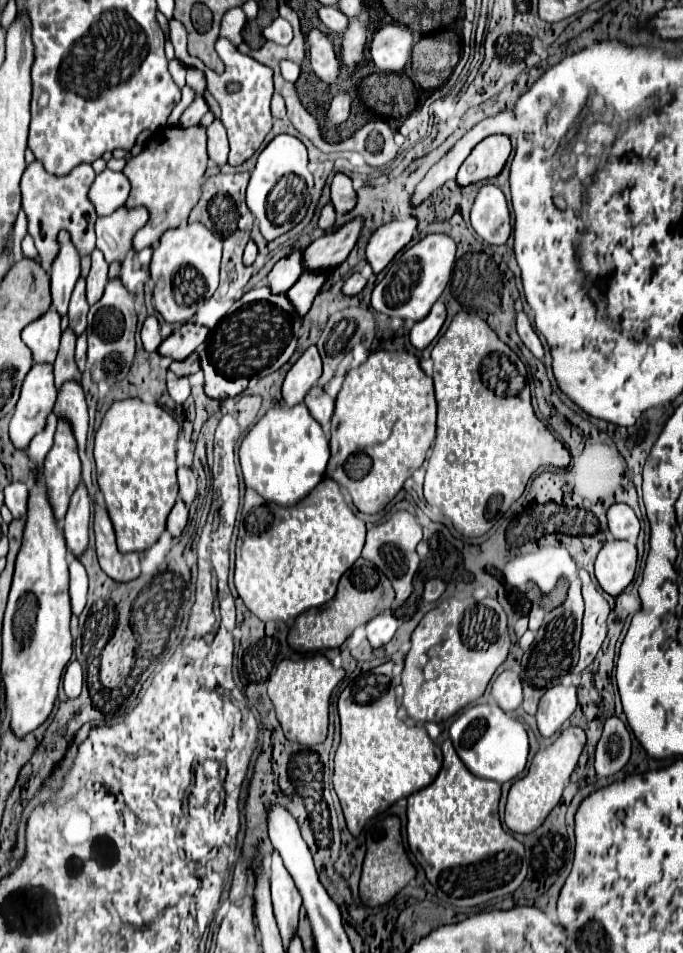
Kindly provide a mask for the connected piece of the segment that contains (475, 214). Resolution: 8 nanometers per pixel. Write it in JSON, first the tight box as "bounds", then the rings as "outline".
{"bounds":[470,183,512,245],"outline":[[[492,183],[480,189],[470,219],[474,231],[490,245],[504,245],[512,235],[512,219],[506,197]]]}

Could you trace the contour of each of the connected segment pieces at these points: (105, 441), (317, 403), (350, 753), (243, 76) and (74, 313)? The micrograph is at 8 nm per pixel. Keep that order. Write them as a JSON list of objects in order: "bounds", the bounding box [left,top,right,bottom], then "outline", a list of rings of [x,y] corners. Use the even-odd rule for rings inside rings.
[{"bounds":[94,399,180,553],"outline":[[[124,399],[124,401],[116,401],[108,409],[108,413],[102,419],[100,429],[96,431],[94,459],[96,459],[96,471],[98,471],[98,487],[104,495],[106,509],[108,509],[108,515],[116,531],[118,549],[122,553],[146,551],[158,541],[158,537],[166,529],[168,513],[174,507],[176,495],[178,495],[176,449],[174,449],[178,429],[180,427],[176,419],[170,413],[166,413],[162,407],[148,405],[140,399]]]},{"bounds":[304,387,334,425],"outline":[[[312,387],[304,399],[310,415],[321,425],[328,425],[334,413],[334,399],[324,393],[322,387]]]},{"bounds":[334,663,442,835],"outline":[[[384,663],[350,681],[340,693],[338,713],[342,739],[334,757],[334,789],[348,831],[360,835],[370,817],[388,809],[398,799],[428,787],[442,767],[442,753],[424,727],[408,727],[396,717],[392,663]]]},{"bounds":[170,19,274,167],"outline":[[[176,19],[170,21],[170,39],[172,39],[174,51],[176,51],[176,59],[180,59],[188,67],[196,67],[196,69],[204,71],[206,81],[208,81],[208,91],[214,95],[214,99],[222,107],[222,123],[228,131],[228,141],[230,141],[228,163],[234,165],[234,167],[242,165],[246,159],[250,159],[260,149],[264,137],[272,129],[272,115],[270,115],[270,97],[274,93],[272,69],[254,61],[248,55],[242,55],[228,39],[220,37],[220,39],[216,39],[216,51],[218,51],[220,59],[224,61],[226,71],[222,75],[218,75],[212,69],[208,69],[200,59],[196,59],[188,53],[188,49],[186,49],[186,45],[188,45],[186,27]],[[226,83],[240,83],[240,89],[238,91],[228,91]]]},{"bounds":[68,277,88,335],"outline":[[[80,277],[76,281],[76,287],[72,291],[72,299],[70,299],[70,309],[68,309],[68,319],[70,319],[70,327],[74,329],[76,335],[80,335],[86,329],[86,313],[88,313],[88,301],[86,301],[86,281],[84,277]]]}]

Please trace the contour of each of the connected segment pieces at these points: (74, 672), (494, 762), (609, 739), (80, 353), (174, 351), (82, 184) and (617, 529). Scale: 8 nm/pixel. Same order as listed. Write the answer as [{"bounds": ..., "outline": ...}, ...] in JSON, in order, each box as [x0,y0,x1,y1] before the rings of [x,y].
[{"bounds":[64,661,84,697],"outline":[[[72,661],[68,667],[66,667],[66,673],[64,673],[64,691],[68,697],[78,697],[80,691],[82,691],[82,683],[84,683],[84,673],[82,673],[82,667],[78,661]]]},{"bounds":[450,705,528,783],"outline":[[[474,705],[464,709],[450,725],[450,739],[462,763],[480,779],[498,783],[518,777],[528,761],[528,733],[524,725],[508,717],[498,705]]]},{"bounds":[596,717,630,777],"outline":[[[610,717],[604,723],[602,737],[596,745],[596,773],[608,777],[618,773],[630,759],[630,731],[620,717]]]},{"bounds":[76,333,86,371],"outline":[[[82,333],[76,341],[76,365],[80,371],[84,371],[84,365],[86,365],[86,333]]]},{"bounds":[158,321,210,361],"outline":[[[192,321],[180,325],[168,339],[162,341],[162,345],[158,347],[160,355],[164,357],[172,357],[176,361],[182,361],[186,359],[190,353],[194,353],[198,349],[200,343],[206,341],[210,329],[204,327],[204,325],[196,325]]]},{"bounds":[22,159,96,271],"outline":[[[34,159],[22,175],[22,207],[28,215],[28,233],[34,237],[38,253],[40,253],[40,263],[46,271],[50,271],[50,265],[58,253],[58,241],[56,235],[60,229],[68,229],[72,235],[72,241],[78,249],[80,255],[92,253],[94,249],[94,223],[96,223],[96,211],[94,205],[88,201],[88,189],[94,181],[96,173],[90,163],[80,163],[74,167],[68,175],[58,177],[52,175],[44,169],[42,161]]]},{"bounds":[608,503,640,543],"outline":[[[616,503],[608,509],[608,527],[614,539],[626,539],[634,543],[640,533],[640,521],[634,509],[626,503]]]}]

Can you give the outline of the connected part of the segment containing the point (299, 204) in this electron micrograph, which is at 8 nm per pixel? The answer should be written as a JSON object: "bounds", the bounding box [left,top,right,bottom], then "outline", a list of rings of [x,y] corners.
{"bounds":[246,135,314,241],"outline":[[[276,135],[258,155],[258,163],[252,171],[246,191],[246,203],[258,219],[266,241],[276,239],[302,221],[310,205],[312,187],[314,181],[312,173],[308,171],[308,155],[304,143],[294,135]]]}

